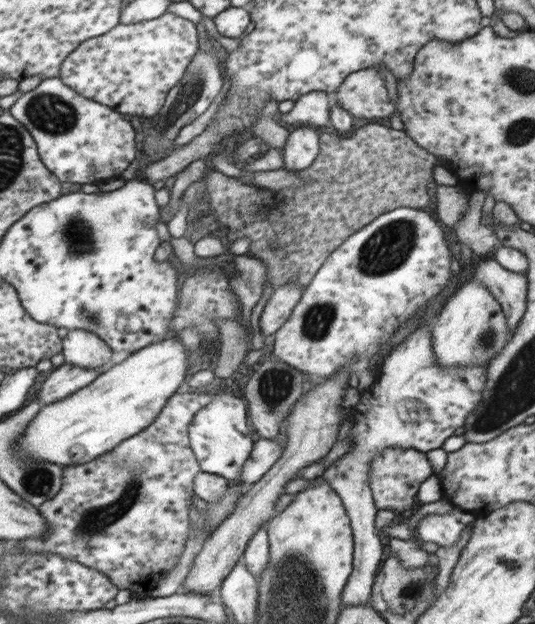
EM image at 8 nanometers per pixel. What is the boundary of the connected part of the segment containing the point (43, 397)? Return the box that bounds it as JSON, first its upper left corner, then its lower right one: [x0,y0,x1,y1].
[35,363,101,405]

